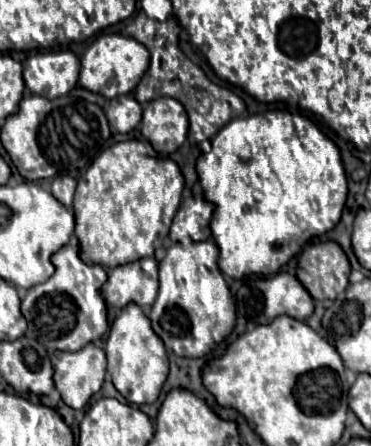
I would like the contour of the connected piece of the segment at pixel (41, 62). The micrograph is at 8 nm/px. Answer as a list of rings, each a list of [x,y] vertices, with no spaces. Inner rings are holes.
[[[47,51],[25,61],[23,79],[31,93],[57,99],[77,85],[77,71],[79,59],[71,51]]]

